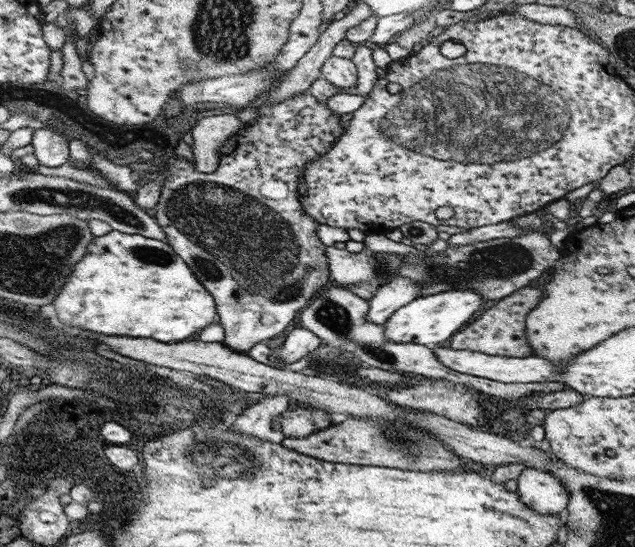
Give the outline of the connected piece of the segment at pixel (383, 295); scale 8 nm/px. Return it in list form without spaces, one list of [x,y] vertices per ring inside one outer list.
[[[400,276],[380,286],[378,292],[369,300],[370,309],[366,313],[366,322],[383,325],[396,309],[416,299],[420,289],[422,288],[416,282]]]

